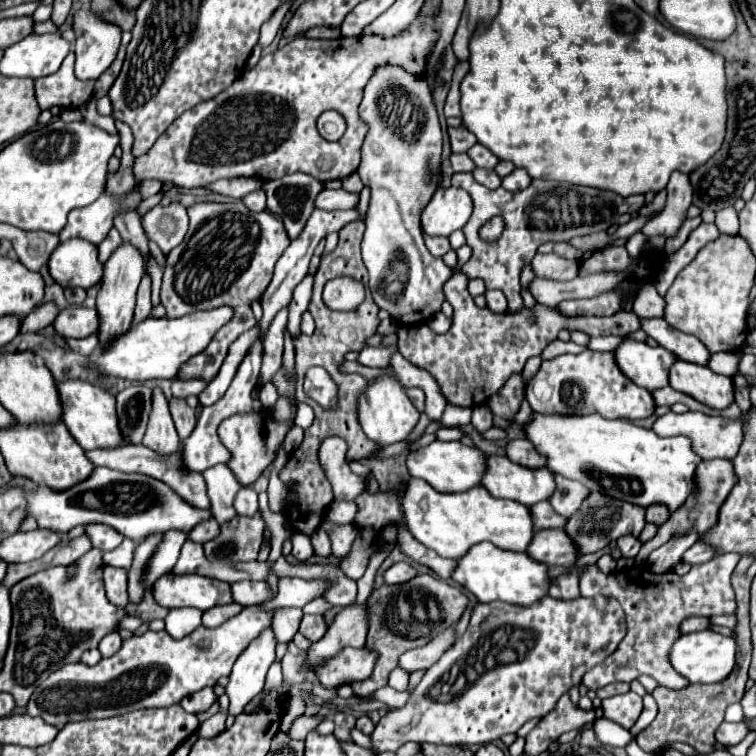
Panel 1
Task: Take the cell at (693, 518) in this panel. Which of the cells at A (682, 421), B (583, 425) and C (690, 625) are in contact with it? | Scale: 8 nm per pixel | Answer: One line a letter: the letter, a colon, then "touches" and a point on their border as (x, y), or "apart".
A: touches (717, 458)
B: touches (692, 492)
C: apart

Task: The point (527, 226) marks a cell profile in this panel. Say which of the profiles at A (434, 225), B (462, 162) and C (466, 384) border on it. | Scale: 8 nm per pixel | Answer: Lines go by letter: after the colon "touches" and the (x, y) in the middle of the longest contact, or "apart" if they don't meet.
A: touches (471, 202)
B: touches (463, 171)
C: touches (465, 273)

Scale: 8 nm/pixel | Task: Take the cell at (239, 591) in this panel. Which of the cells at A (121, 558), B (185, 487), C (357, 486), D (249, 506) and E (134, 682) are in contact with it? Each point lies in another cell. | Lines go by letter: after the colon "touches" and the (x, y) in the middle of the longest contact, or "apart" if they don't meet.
A: apart
B: apart
C: apart
D: apart
E: touches (252, 605)

